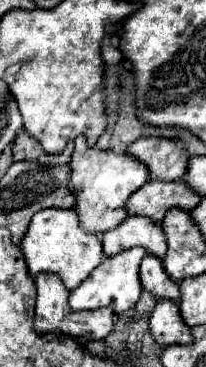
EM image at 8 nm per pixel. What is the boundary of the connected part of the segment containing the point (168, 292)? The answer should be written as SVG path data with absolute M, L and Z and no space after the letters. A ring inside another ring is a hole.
M147 254L141 262L141 282L147 292L155 298L169 298L179 302L179 284L171 282L167 274L163 274L163 260Z

